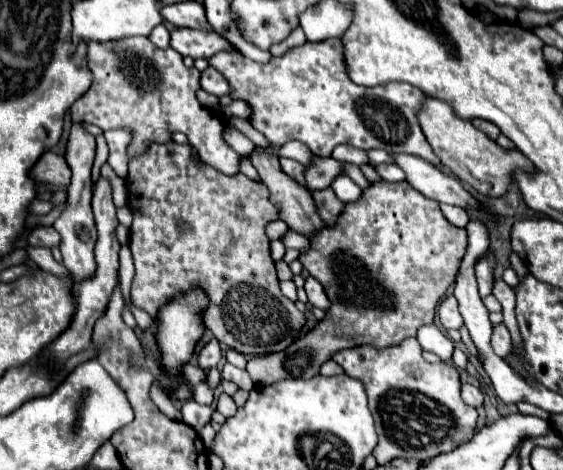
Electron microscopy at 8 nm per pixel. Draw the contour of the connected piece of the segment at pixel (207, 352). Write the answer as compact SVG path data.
M212 338L212 340L200 350L200 354L198 354L198 366L204 368L204 370L208 370L210 366L216 366L216 364L220 362L220 358L222 358L220 344L218 344L216 338Z

